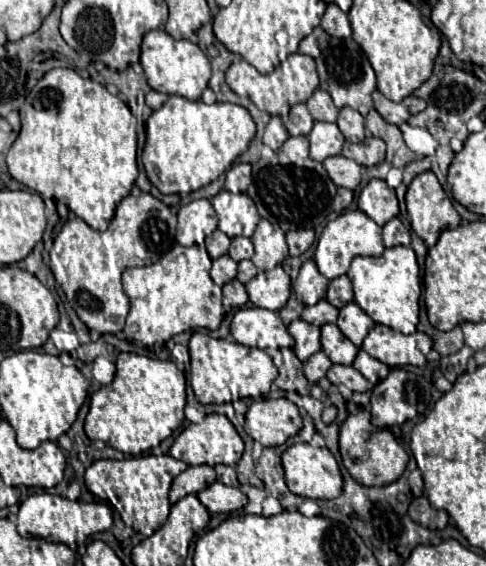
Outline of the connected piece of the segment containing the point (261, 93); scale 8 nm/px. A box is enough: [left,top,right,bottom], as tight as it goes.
[227,52,319,118]

